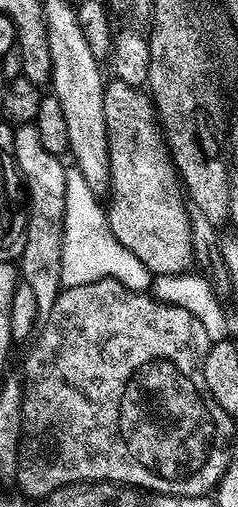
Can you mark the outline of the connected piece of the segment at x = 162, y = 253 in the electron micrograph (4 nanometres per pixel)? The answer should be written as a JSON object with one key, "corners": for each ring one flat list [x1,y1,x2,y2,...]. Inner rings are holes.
{"corners":[[108,90,104,94,108,153,113,164,112,205,106,208,109,228,114,238,156,276,187,273,194,264,191,226,184,205,186,196,172,165,166,137,154,115,153,101,140,90,122,91]]}

